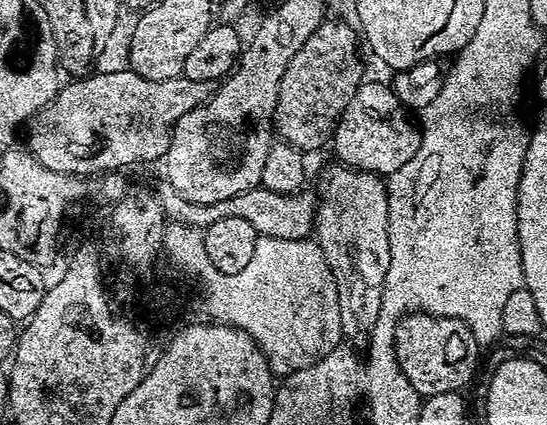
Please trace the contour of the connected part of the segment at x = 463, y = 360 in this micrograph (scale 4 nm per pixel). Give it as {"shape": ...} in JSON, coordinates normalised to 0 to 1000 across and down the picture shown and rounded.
{"shape":[[[759,729],[720,765],[724,852],[739,889],[753,899],[771,936],[814,922],[845,922],[874,866],[874,828],[878,812],[870,805],[865,776],[834,748],[792,744]]]}

